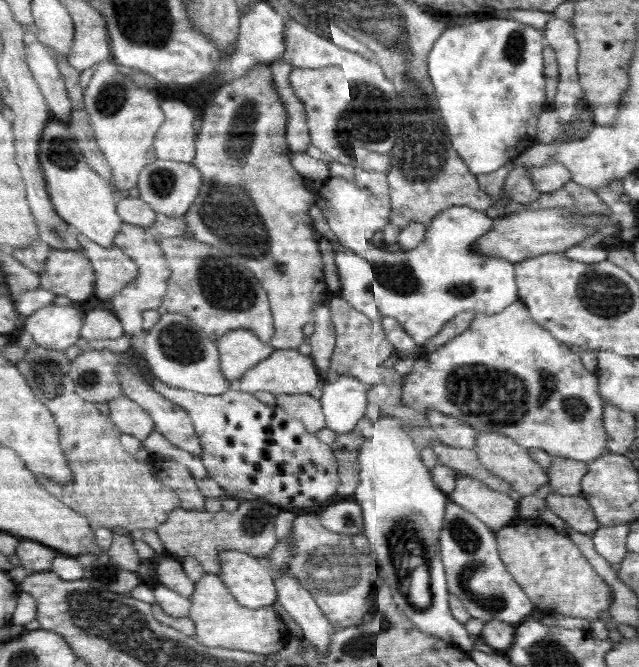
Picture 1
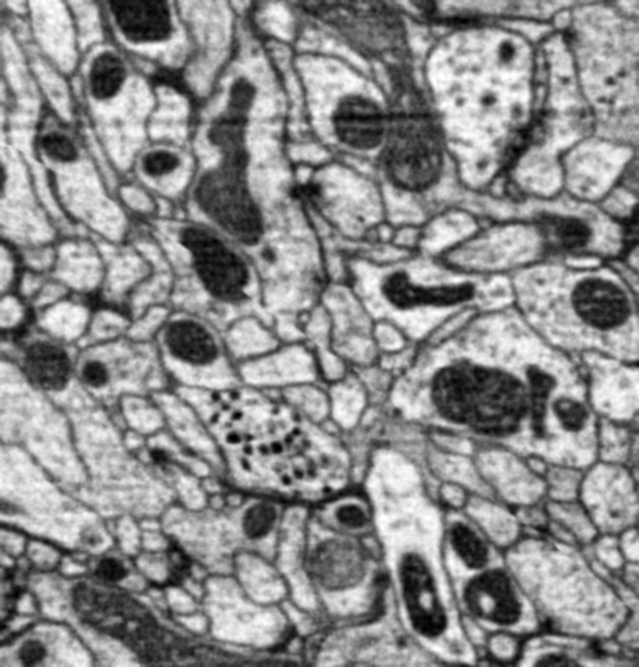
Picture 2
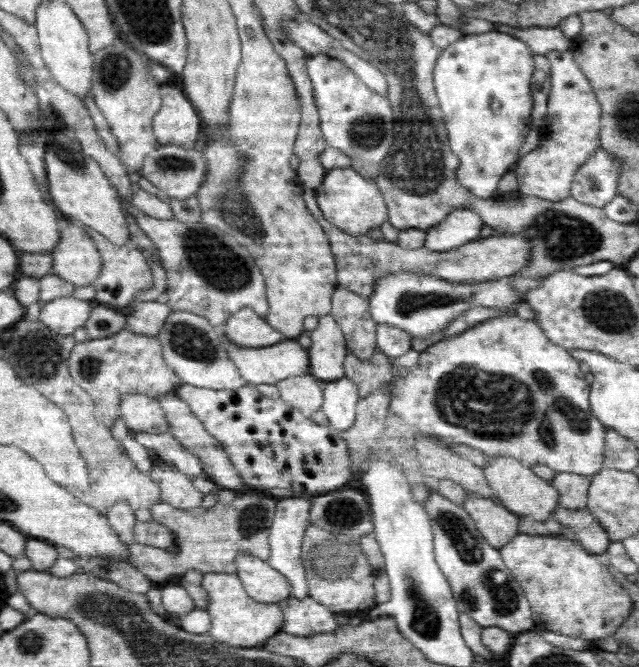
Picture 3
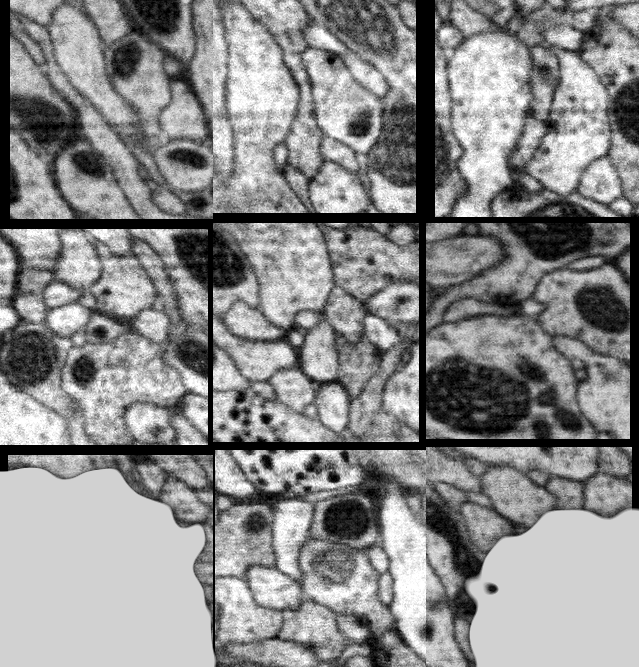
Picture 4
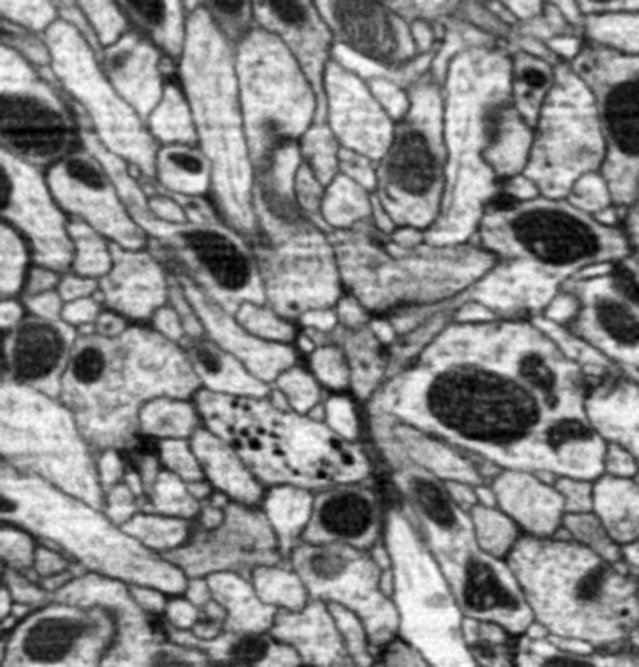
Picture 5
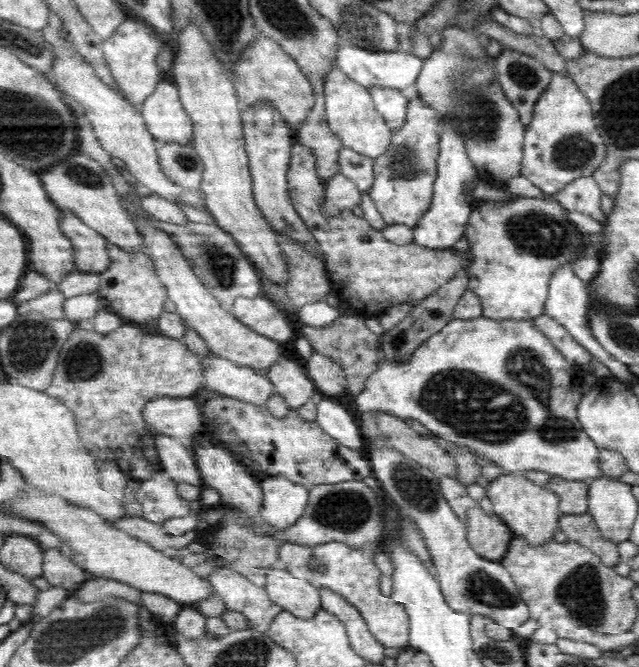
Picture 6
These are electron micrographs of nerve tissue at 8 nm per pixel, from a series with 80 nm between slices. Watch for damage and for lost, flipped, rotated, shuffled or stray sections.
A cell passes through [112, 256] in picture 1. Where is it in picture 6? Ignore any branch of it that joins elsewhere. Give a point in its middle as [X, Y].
[131, 288]

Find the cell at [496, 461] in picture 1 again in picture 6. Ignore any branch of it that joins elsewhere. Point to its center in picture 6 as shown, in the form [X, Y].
[534, 512]

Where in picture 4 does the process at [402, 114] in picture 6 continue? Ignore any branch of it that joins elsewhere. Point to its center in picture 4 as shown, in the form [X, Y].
[365, 73]

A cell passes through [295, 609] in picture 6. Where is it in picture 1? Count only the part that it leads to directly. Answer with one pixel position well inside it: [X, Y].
[251, 581]

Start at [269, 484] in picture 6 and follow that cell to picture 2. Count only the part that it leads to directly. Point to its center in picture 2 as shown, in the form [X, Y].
[293, 535]

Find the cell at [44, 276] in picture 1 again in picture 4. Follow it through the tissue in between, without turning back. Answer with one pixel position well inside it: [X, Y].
[80, 266]

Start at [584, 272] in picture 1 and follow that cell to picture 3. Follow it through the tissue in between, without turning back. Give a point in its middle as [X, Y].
[604, 314]

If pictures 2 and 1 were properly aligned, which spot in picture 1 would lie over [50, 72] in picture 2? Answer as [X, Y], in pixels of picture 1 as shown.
[57, 86]

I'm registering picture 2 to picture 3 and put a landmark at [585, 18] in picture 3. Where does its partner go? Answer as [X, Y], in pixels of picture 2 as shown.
[579, 14]

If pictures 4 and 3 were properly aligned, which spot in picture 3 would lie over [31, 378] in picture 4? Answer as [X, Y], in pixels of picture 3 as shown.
[36, 372]

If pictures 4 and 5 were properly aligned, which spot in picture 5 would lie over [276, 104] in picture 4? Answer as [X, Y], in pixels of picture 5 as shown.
[286, 114]

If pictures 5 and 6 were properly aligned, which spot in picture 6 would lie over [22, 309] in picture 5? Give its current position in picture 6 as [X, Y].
[15, 307]

